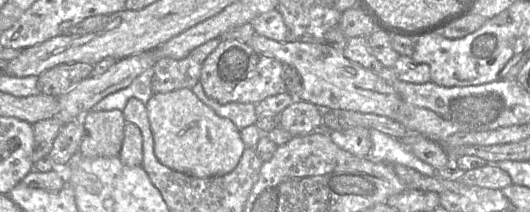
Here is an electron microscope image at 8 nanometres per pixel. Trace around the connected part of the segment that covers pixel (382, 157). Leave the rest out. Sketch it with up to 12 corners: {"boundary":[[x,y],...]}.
{"boundary":[[369,129],[372,162],[401,164],[426,176],[436,170],[402,140]]}

